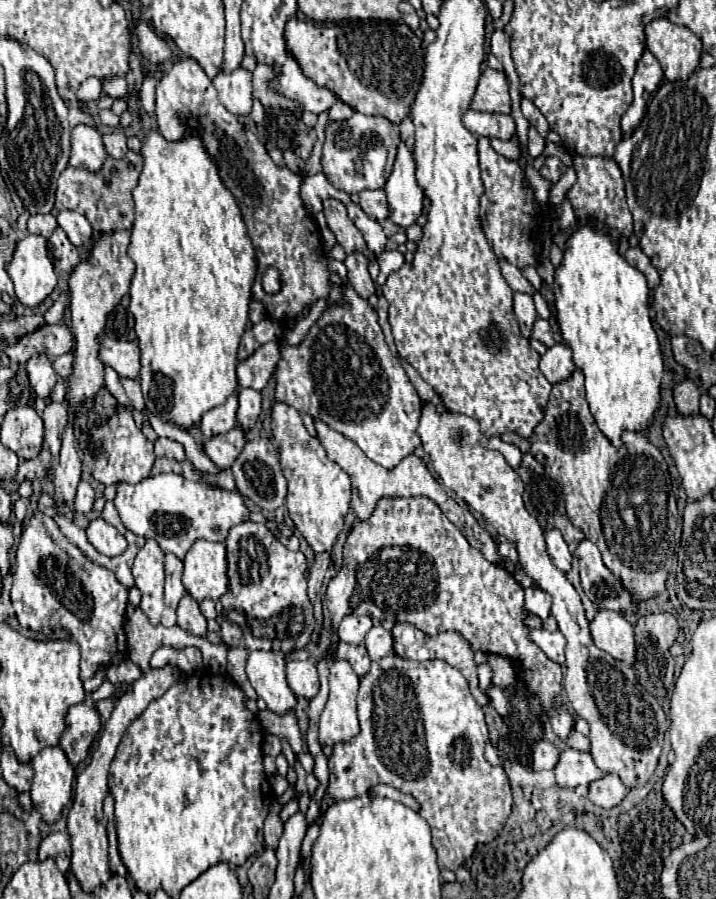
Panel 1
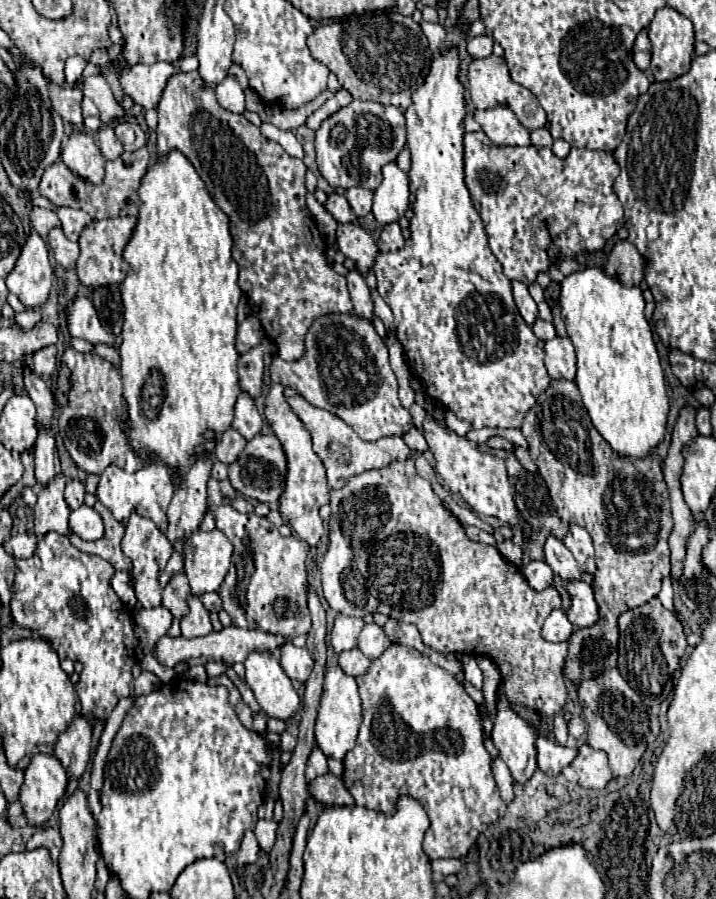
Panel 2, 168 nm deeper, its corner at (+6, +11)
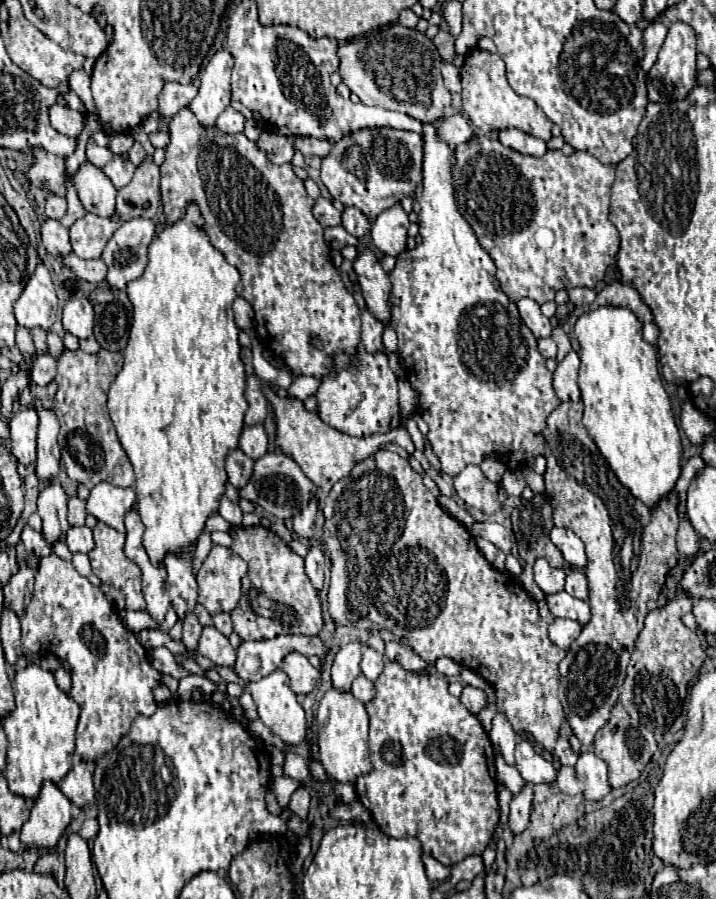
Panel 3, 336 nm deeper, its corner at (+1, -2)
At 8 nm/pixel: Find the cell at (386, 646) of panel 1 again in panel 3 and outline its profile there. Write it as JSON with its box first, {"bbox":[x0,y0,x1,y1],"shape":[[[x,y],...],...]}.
{"bbox":[362,647,384,679],"shape":[[[368,647],[362,655],[362,673],[368,677],[368,679],[376,679],[380,673],[382,673],[382,667],[384,667],[384,655],[380,655],[376,649]]]}

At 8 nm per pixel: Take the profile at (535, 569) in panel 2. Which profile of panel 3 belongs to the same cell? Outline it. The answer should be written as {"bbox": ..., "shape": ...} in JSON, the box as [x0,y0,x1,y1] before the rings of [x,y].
{"bbox":[534,559,568,595],"shape":[[[536,559],[534,563],[534,579],[538,583],[538,587],[546,593],[546,595],[554,595],[558,591],[564,589],[564,575],[568,573],[568,567],[560,567],[554,569],[548,565],[546,559]]]}

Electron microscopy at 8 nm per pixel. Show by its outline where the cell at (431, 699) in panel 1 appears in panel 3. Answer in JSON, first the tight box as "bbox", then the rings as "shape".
{"bbox":[356,661,500,867],"shape":[[[388,661],[382,675],[374,681],[374,687],[376,697],[366,703],[370,715],[368,749],[372,769],[356,781],[360,803],[372,813],[372,819],[382,833],[396,839],[418,837],[422,853],[432,855],[446,867],[452,867],[470,855],[482,855],[500,819],[494,749],[482,723],[460,699],[448,693],[448,681],[442,675],[418,675],[406,671],[396,661]]]}

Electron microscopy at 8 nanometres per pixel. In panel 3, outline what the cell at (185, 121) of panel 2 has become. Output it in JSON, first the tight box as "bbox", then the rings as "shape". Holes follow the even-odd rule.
{"bbox":[160,107,360,377],"shape":[[[182,107],[182,111],[178,111],[172,119],[170,119],[170,143],[166,145],[166,159],[160,167],[160,173],[162,173],[162,183],[160,183],[160,189],[162,189],[162,201],[164,201],[164,215],[166,215],[166,221],[168,223],[174,223],[176,219],[180,219],[186,211],[186,205],[190,201],[196,201],[204,219],[206,219],[206,231],[210,235],[210,241],[216,249],[220,249],[226,257],[226,261],[230,265],[234,265],[242,279],[240,279],[240,285],[236,287],[238,295],[244,297],[252,307],[254,307],[254,313],[256,313],[256,319],[254,319],[254,331],[260,339],[260,343],[264,345],[264,349],[272,351],[274,355],[282,357],[284,363],[288,365],[288,369],[298,377],[298,375],[326,375],[330,369],[332,369],[332,355],[334,353],[340,353],[340,351],[346,351],[346,353],[356,353],[356,347],[360,343],[360,309],[354,301],[354,295],[346,289],[346,285],[342,283],[340,279],[340,271],[334,267],[332,259],[330,259],[330,247],[326,245],[324,241],[324,229],[322,225],[314,219],[312,215],[312,209],[314,209],[314,199],[306,193],[304,189],[304,181],[296,177],[296,173],[292,171],[292,165],[290,163],[284,163],[282,167],[280,165],[274,165],[266,153],[258,147],[256,141],[250,141],[244,133],[238,133],[238,135],[222,135],[222,131],[218,131],[218,127],[202,127],[196,119],[196,115],[190,111],[190,107]],[[312,337],[318,337],[322,341],[322,347],[324,351],[316,349],[312,345]]]}

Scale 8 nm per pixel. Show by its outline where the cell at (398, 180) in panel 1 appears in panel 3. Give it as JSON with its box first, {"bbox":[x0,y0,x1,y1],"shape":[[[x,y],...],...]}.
{"bbox":[372,203,410,255],"shape":[[[400,203],[382,211],[372,225],[372,241],[386,255],[398,255],[406,249],[406,233],[410,219]]]}

